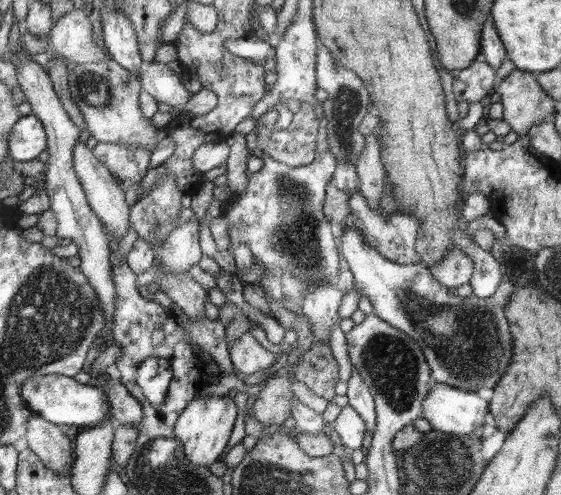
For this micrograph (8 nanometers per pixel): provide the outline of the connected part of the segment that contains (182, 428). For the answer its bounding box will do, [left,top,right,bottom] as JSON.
[174,397,237,466]

